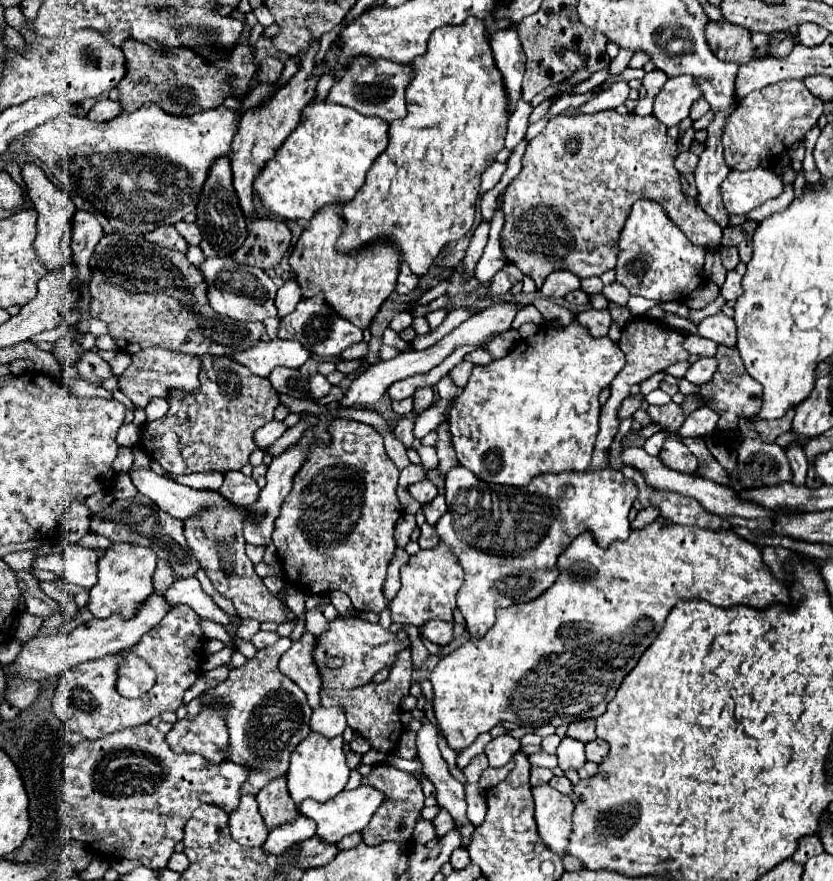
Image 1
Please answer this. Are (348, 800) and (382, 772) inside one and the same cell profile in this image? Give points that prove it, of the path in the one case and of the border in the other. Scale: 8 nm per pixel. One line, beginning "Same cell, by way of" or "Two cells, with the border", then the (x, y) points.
Two cells, with the border (373, 816), (381, 806), (381, 803), (384, 803), (384, 795), (381, 791), (377, 791), (377, 788), (361, 785)

